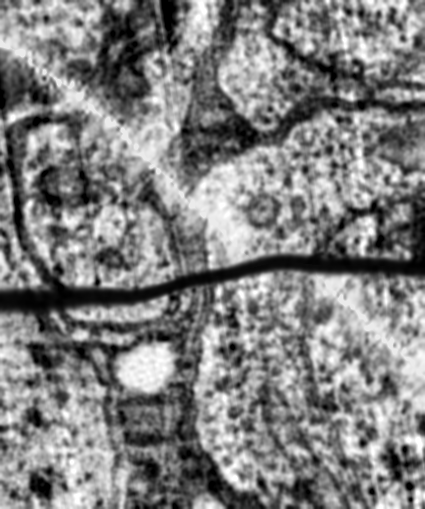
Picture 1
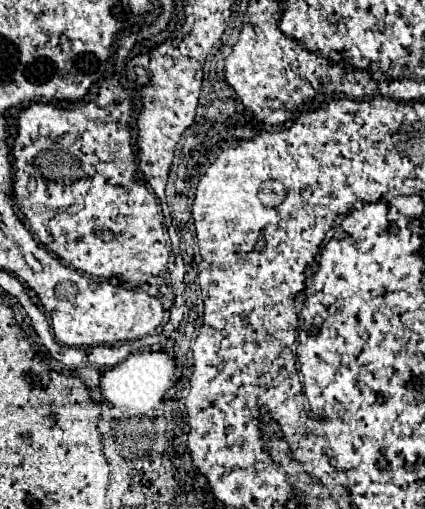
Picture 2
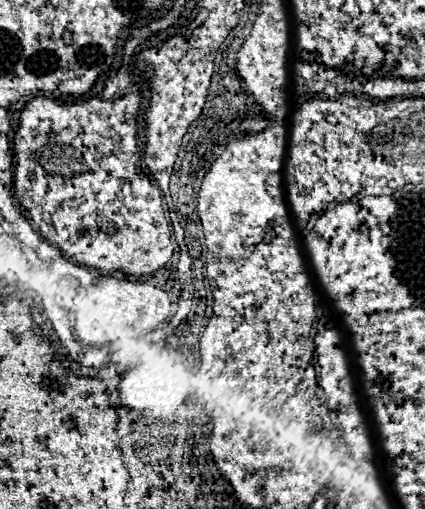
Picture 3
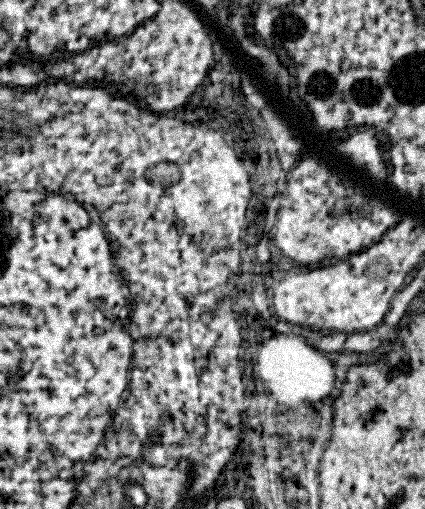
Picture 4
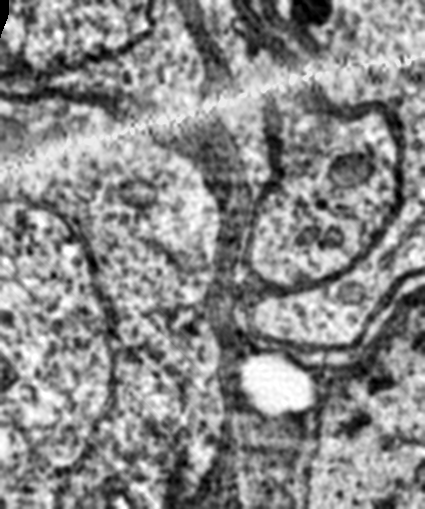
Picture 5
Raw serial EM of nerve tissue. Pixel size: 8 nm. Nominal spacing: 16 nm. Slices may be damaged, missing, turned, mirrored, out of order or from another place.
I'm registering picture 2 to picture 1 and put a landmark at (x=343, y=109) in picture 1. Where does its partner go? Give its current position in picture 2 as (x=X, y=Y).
(x=351, y=102)

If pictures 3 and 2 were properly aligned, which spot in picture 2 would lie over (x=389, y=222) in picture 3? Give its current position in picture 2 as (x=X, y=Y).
(x=418, y=223)

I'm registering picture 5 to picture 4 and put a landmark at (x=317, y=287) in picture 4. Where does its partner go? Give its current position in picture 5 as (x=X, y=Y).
(x=293, y=307)

